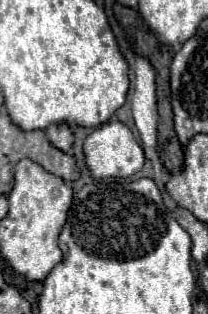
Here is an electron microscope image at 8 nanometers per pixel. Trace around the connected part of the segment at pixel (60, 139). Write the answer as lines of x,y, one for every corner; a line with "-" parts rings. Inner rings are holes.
50,125
50,127
46,129
46,135
48,135
48,141
50,141
56,149
60,149
60,151
64,151
64,153
70,151
74,137
72,137
72,129
70,129
68,125

